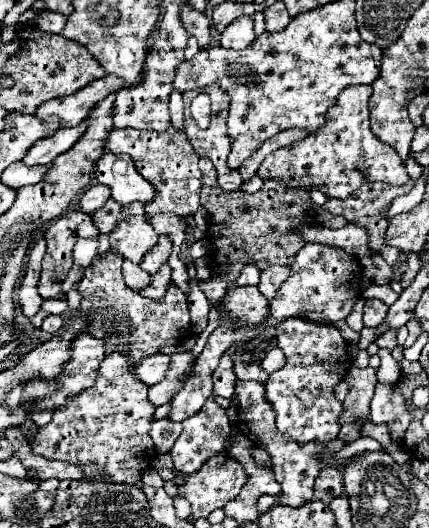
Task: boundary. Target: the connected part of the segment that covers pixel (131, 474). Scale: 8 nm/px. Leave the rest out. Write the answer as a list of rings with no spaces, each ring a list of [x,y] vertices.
[[[109,249],[93,259],[79,283],[79,293],[83,295],[81,311],[83,317],[89,317],[89,333],[107,343],[107,357],[97,371],[95,385],[59,407],[51,423],[41,427],[29,445],[35,455],[79,465],[87,477],[105,471],[113,483],[133,485],[155,457],[149,435],[155,405],[147,399],[149,387],[133,379],[133,361],[155,355],[165,343],[181,343],[191,335],[191,319],[187,297],[175,283],[167,287],[161,299],[145,299],[125,285],[121,263],[123,257]]]

